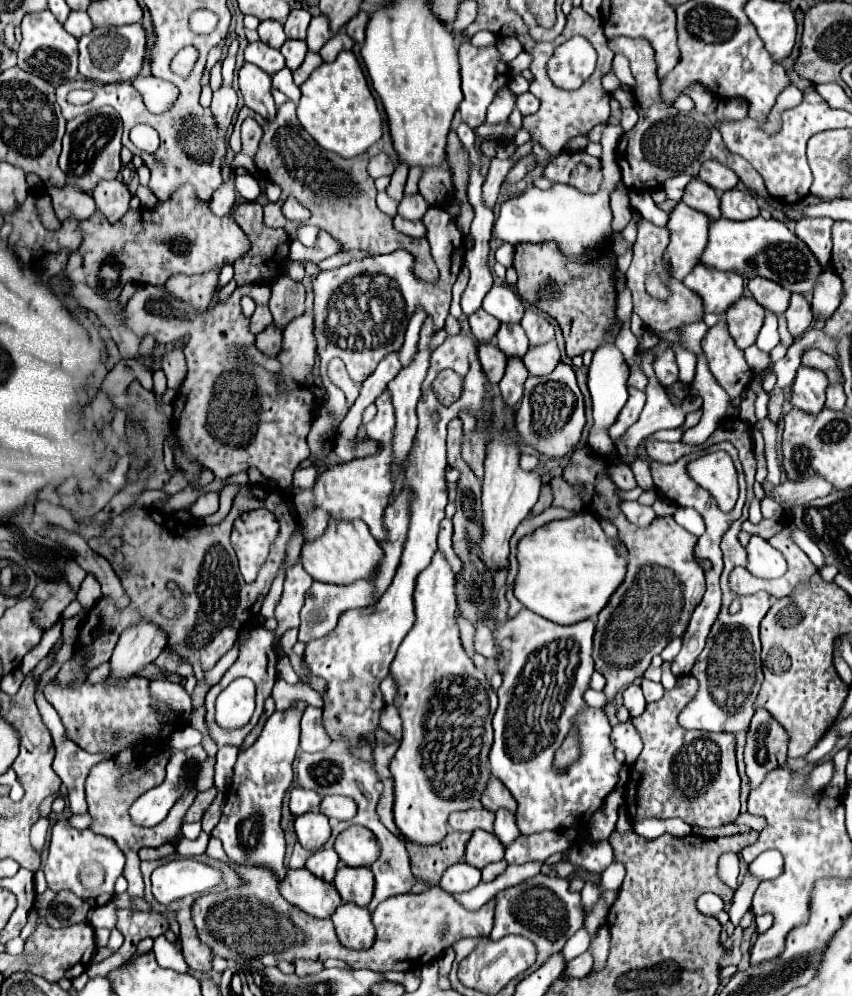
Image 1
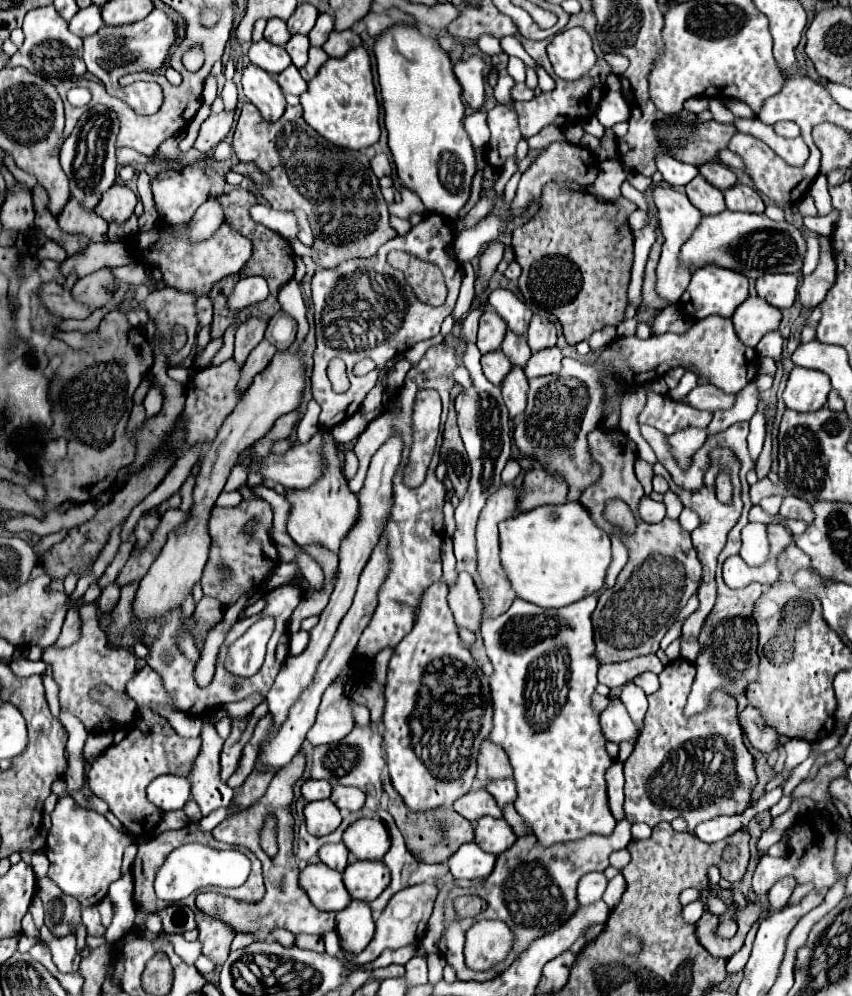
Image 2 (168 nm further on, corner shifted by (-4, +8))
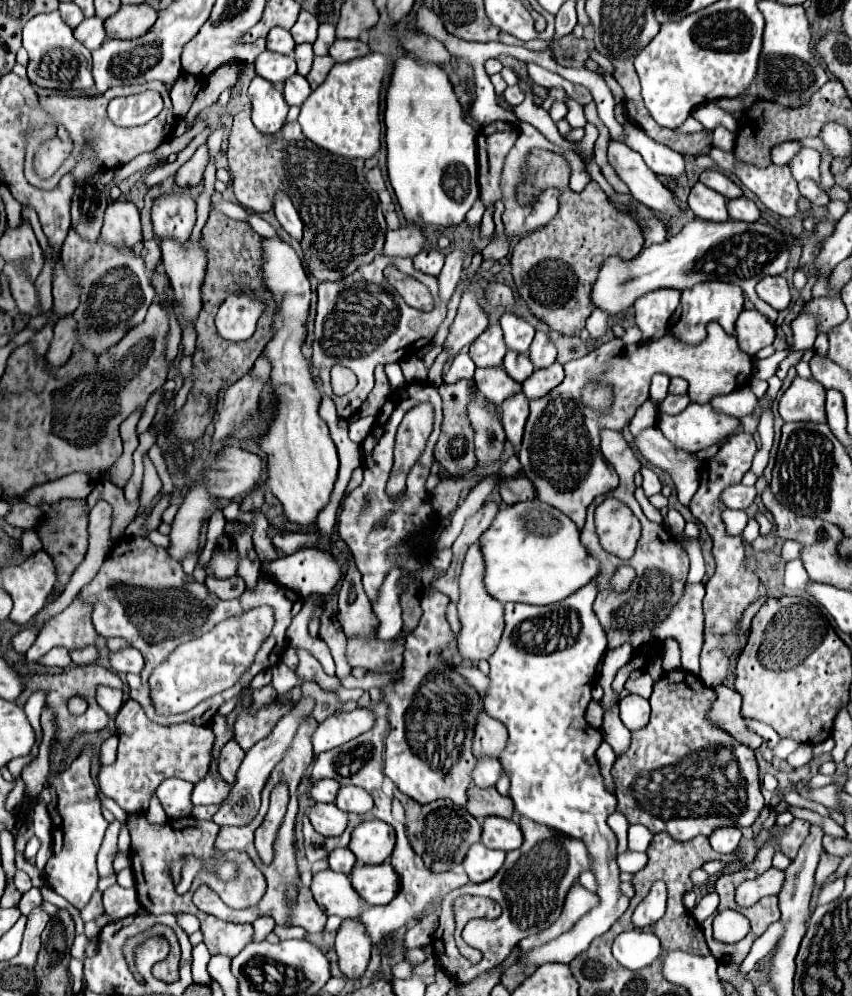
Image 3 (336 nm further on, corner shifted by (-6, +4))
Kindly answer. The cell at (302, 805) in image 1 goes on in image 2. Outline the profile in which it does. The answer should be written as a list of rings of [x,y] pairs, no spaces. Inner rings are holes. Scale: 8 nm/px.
[[[305,781],[301,787],[301,793],[307,801],[317,801],[317,799],[327,799],[331,795],[331,783],[329,781]]]

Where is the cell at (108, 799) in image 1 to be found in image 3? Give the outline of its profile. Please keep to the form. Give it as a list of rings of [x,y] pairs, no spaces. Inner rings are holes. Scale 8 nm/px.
[[[129,699],[123,703],[121,711],[115,717],[115,727],[119,735],[117,761],[113,765],[103,765],[99,769],[99,791],[105,797],[111,797],[125,813],[145,815],[149,809],[151,795],[163,779],[179,777],[191,783],[205,779],[211,763],[211,749],[215,735],[209,727],[197,727],[193,723],[177,725],[159,725],[153,723],[143,707]]]

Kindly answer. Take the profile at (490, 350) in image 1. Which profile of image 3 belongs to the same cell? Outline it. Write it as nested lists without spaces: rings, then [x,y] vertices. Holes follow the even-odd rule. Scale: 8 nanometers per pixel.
[[[485,367],[475,371],[475,385],[477,389],[493,403],[501,405],[507,397],[521,391],[521,383],[515,379],[509,379],[507,371],[503,367]]]

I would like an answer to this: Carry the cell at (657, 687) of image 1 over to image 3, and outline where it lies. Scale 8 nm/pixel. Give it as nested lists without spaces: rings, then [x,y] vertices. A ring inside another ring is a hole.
[[[635,671],[635,673],[631,673],[631,677],[627,679],[625,689],[627,689],[629,693],[637,693],[637,695],[649,699],[649,695],[651,695],[651,691],[653,691],[653,677],[651,677],[647,671]]]

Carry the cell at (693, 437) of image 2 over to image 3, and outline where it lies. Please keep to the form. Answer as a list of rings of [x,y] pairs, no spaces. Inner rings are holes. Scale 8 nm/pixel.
[[[657,427],[645,429],[635,439],[635,443],[637,443],[639,453],[649,463],[653,463],[655,467],[661,467],[663,471],[671,475],[679,501],[683,505],[689,505],[693,493],[699,487],[699,465],[701,463],[697,463],[697,455],[681,451],[679,447],[673,447],[673,443],[669,443]]]

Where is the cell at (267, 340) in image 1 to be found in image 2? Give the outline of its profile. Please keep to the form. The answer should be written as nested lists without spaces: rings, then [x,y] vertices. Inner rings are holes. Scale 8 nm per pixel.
[[[265,339],[249,353],[249,357],[247,357],[247,361],[245,361],[243,369],[241,369],[241,379],[237,383],[239,393],[241,391],[247,391],[247,387],[253,383],[253,377],[257,373],[261,373],[271,363],[273,355],[275,355],[275,347],[269,345]]]

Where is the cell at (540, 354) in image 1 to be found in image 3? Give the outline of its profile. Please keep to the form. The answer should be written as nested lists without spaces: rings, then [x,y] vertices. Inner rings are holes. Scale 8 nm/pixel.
[[[557,361],[547,367],[547,369],[535,369],[533,375],[523,383],[523,393],[529,399],[537,399],[547,395],[553,387],[557,387],[563,379],[563,365],[559,365]]]

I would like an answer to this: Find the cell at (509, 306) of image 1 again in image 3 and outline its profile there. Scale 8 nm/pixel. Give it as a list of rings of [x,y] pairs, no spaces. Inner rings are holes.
[[[505,311],[501,315],[501,329],[505,333],[507,349],[513,349],[517,353],[527,353],[527,349],[533,341],[533,335],[535,335],[535,329],[531,323],[527,323],[523,317],[519,317],[511,311]]]

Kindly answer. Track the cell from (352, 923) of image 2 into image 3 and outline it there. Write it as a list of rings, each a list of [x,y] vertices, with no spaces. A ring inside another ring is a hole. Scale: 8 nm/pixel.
[[[343,919],[337,931],[339,969],[347,979],[359,979],[371,959],[371,939],[359,919]]]

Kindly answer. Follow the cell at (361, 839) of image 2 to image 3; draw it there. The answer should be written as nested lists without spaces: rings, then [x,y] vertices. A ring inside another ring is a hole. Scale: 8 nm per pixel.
[[[379,819],[361,821],[349,841],[349,849],[355,853],[357,861],[363,865],[381,865],[393,853],[395,831],[391,825]]]

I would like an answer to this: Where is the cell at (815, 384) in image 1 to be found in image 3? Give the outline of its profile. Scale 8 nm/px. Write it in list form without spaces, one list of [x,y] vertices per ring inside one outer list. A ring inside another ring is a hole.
[[[795,377],[791,387],[779,399],[779,413],[783,421],[825,421],[825,389],[817,379]]]

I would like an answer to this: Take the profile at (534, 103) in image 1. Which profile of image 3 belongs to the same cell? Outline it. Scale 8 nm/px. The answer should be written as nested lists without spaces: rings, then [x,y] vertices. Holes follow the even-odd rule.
[[[515,85],[515,87],[507,87],[505,91],[503,91],[503,97],[505,97],[505,101],[509,103],[509,105],[519,105],[521,101],[523,101],[523,91]]]

